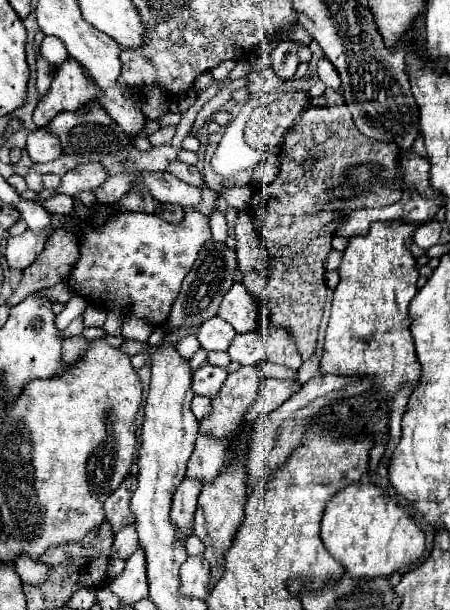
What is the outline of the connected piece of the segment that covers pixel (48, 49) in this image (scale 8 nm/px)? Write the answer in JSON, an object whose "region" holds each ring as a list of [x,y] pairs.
{"region":[[[44,36],[42,46],[40,46],[40,54],[42,54],[42,56],[46,58],[46,62],[52,64],[52,66],[56,66],[56,64],[60,64],[62,60],[68,58],[68,52],[66,52],[64,44],[62,44],[58,38],[54,38],[54,36]]]}

